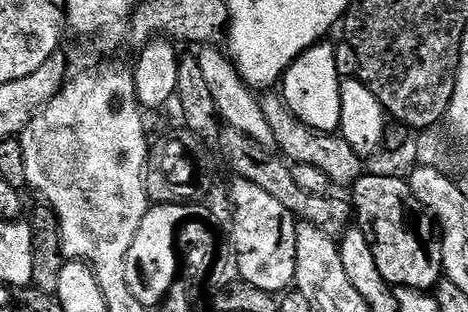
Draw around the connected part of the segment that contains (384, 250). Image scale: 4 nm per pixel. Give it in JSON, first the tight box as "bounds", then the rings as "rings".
{"bounds":[350,172,444,291],"rings":[[[369,172],[351,186],[350,204],[358,218],[358,228],[364,232],[368,246],[372,248],[374,263],[380,265],[382,275],[388,284],[404,291],[432,291],[440,284],[444,271],[444,260],[440,254],[437,234],[434,232],[434,221],[423,203],[416,198],[411,184],[400,177],[379,177]]]}

